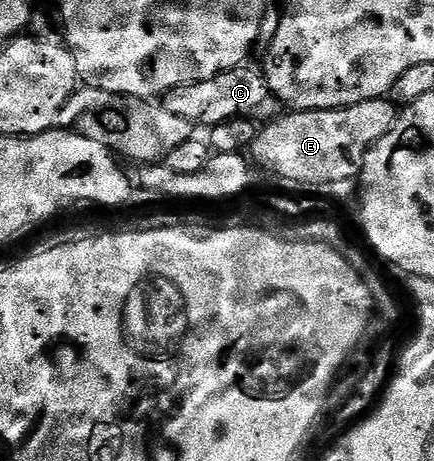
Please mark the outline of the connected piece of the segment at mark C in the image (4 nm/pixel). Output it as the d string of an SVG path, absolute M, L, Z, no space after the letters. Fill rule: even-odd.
M240 66L233 70L225 70L213 78L205 78L201 82L189 82L185 86L177 86L161 97L161 106L169 110L169 114L178 114L191 124L206 126L208 129L221 122L229 122L233 118L249 118L256 122L270 122L280 115L279 99L269 90L267 79L258 67Z

